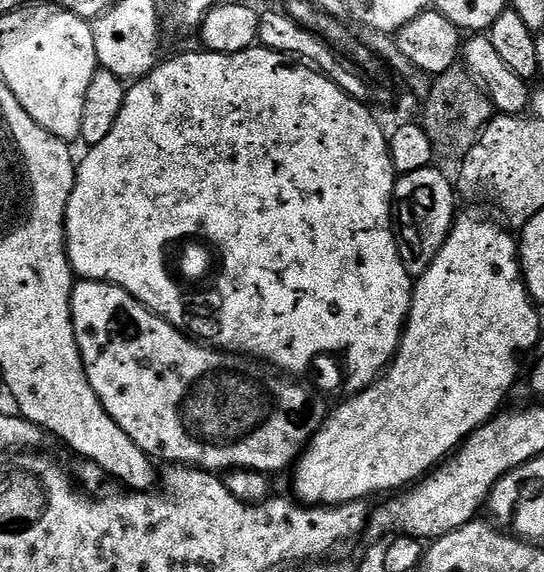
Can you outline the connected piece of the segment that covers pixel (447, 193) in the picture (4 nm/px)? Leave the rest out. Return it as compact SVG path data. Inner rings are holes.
M430 166L409 175L401 175L396 180L394 223L398 228L399 242L406 248L408 254L406 259L408 273L413 277L419 277L426 269L430 269L434 257L447 241L458 214L457 188L453 180L451 183L442 172L436 170L435 166Z

